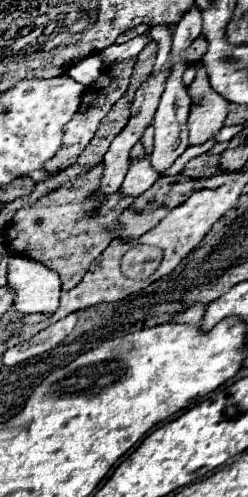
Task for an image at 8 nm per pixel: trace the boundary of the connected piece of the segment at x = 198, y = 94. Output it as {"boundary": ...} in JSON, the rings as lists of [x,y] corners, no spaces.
{"boundary":[[[199,63],[195,67],[199,71],[189,87],[189,95],[197,105],[191,105],[187,121],[191,133],[191,145],[199,145],[217,135],[229,113],[229,101],[225,101],[221,95],[213,91],[213,87],[209,87],[205,69]]]}

